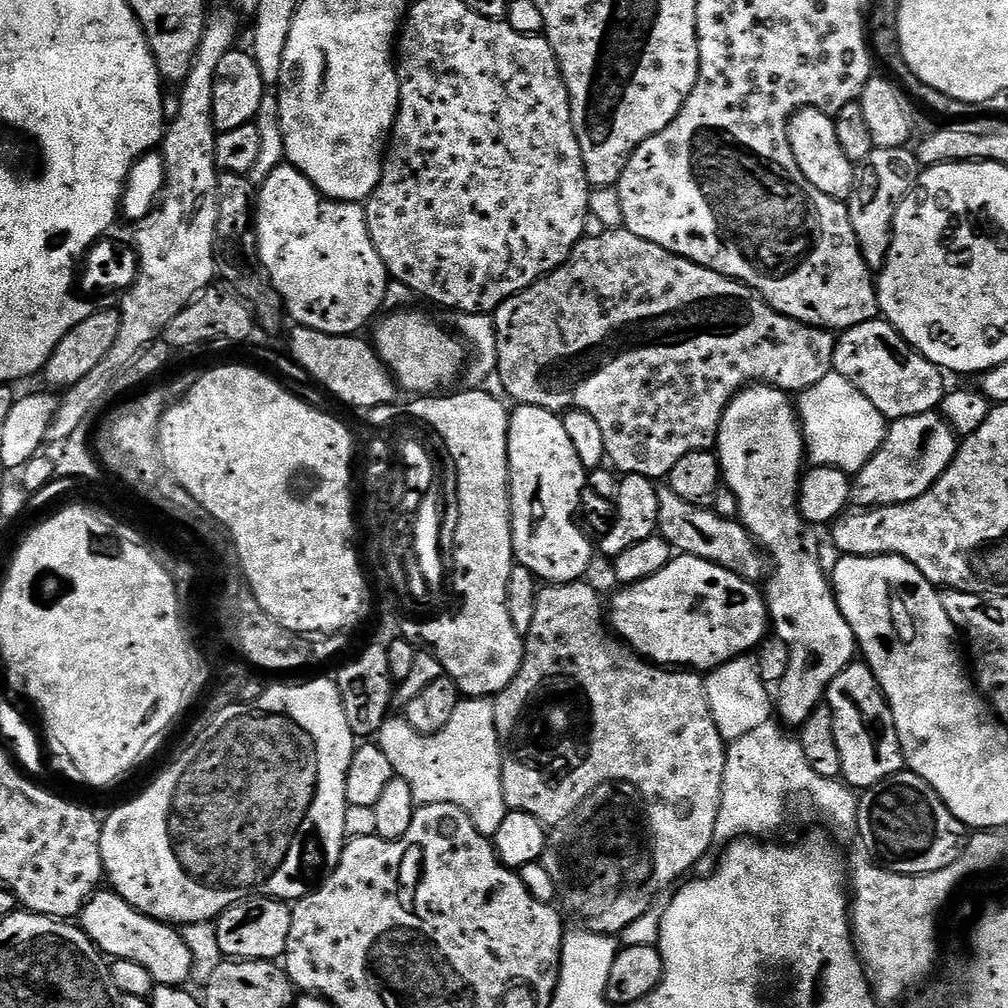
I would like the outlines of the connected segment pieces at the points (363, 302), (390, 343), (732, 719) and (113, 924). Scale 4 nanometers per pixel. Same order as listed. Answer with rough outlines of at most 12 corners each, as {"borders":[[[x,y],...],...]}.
{"borders":[[[295,166],[255,193],[262,266],[299,327],[355,336],[390,277],[359,203]],[[412,306],[370,336],[413,397],[453,387],[465,341]],[[755,659],[711,669],[704,685],[725,742],[773,719]],[[100,890],[78,924],[103,955],[157,985],[192,980],[181,929]]]}

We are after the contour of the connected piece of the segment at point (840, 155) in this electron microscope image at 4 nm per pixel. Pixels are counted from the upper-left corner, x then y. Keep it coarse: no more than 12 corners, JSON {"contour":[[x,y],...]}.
{"contour":[[800,108],[788,120],[798,170],[847,202],[856,165],[842,151],[835,119]]}

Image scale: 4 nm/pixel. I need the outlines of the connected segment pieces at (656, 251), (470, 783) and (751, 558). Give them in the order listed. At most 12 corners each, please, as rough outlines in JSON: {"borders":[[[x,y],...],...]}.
{"borders":[[[621,226],[494,313],[516,404],[617,473],[715,449],[837,333]],[[461,699],[423,736],[389,718],[374,737],[417,806],[453,804],[492,838],[502,738],[492,700]],[[658,491],[658,532],[677,553],[765,579],[739,519]]]}

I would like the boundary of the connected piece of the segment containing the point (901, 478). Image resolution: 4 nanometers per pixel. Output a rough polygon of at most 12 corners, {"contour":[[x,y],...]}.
{"contour":[[939,411],[891,421],[855,473],[857,509],[926,494],[956,457]]}

